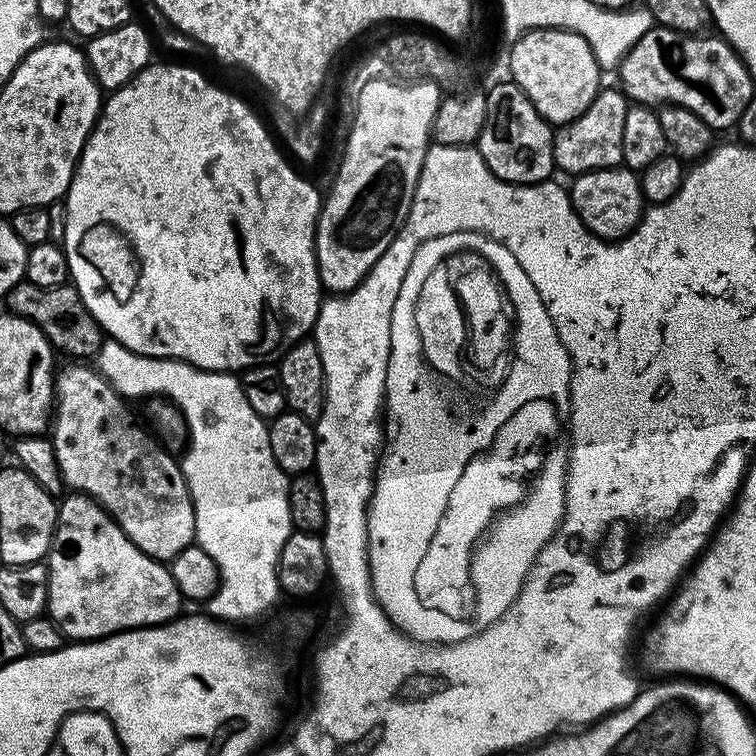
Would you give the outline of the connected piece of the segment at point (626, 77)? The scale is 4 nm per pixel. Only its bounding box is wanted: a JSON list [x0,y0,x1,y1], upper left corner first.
[618,26,754,130]

